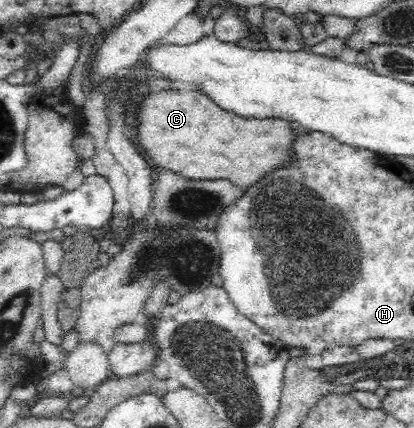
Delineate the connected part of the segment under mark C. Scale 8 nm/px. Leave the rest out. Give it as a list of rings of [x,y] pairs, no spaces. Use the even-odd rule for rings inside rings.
[[[153,90],[142,102],[138,122],[139,145],[154,159],[156,165],[174,173],[182,173],[188,179],[226,179],[238,187],[246,187],[244,190],[247,190],[256,185],[264,175],[299,163],[299,154],[295,152],[295,147],[300,136],[294,129],[295,125],[285,120],[250,119],[236,115],[231,110],[222,109],[208,95],[194,91]]]

